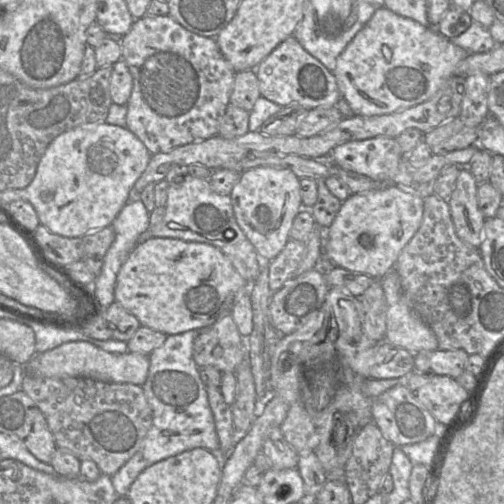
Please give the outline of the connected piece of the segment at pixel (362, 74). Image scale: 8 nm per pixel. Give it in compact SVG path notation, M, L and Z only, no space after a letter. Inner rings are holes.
M383 6L374 12L337 57L332 73L341 97L348 102L353 115L383 115L430 99L447 78L456 74L457 65L468 55L437 30Z

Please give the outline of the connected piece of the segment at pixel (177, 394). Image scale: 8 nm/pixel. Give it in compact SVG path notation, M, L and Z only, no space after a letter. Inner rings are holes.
M206 329L168 335L163 345L149 355L148 376L142 388L152 409L152 425L139 450L111 476L112 485L120 497L127 497L130 486L139 474L157 462L196 448L218 452L214 417L199 367L193 359L194 341Z

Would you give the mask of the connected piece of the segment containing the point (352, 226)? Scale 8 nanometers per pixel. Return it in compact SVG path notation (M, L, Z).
M385 183L376 190L351 194L342 202L341 208L330 227L324 229L323 254L333 266L365 274L375 280L381 280L389 271L394 269L401 251L420 228L423 210L423 198L392 183Z

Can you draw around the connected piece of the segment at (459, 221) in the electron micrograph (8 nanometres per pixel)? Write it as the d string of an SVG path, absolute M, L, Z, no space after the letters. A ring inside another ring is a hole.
M468 166L462 167L448 204L457 236L479 249L486 217L478 206L478 186Z

